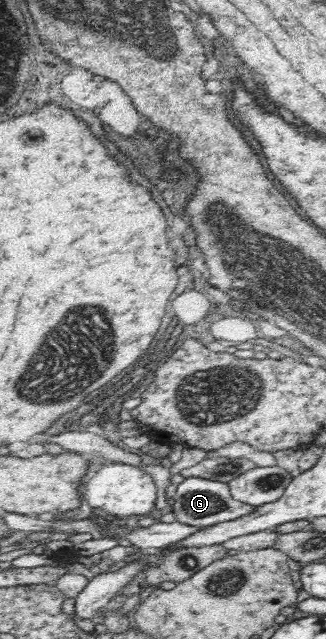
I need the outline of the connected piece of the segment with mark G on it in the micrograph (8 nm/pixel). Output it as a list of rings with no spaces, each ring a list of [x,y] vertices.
[[[187,477],[177,486],[172,512],[177,522],[195,528],[210,527],[251,513],[255,507],[236,501],[228,484],[201,477]]]

